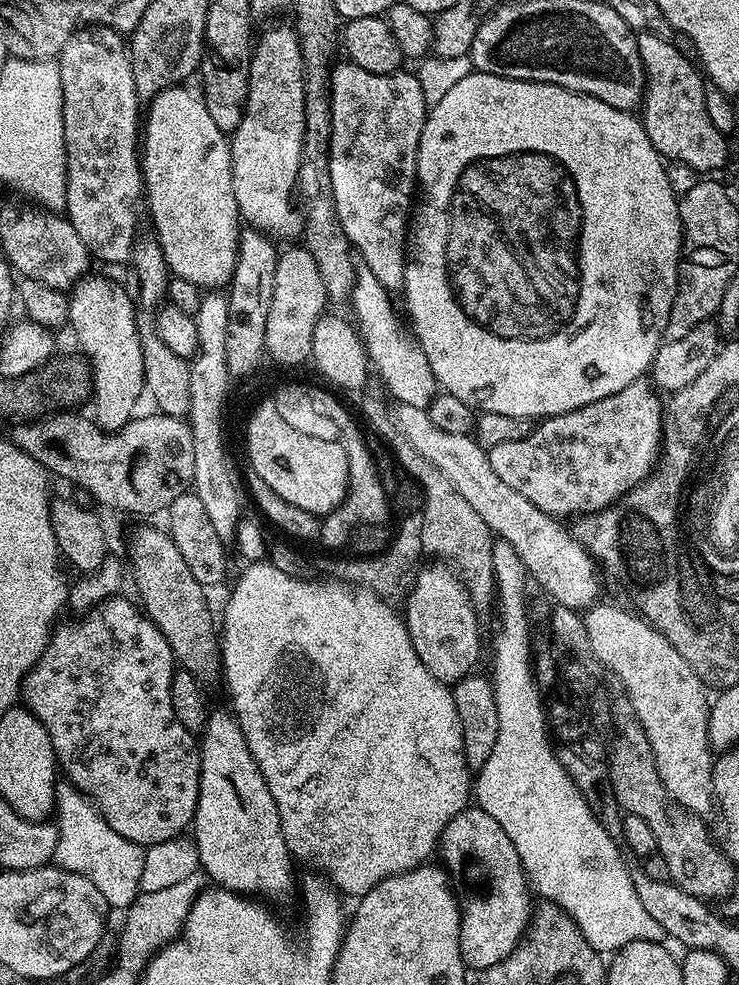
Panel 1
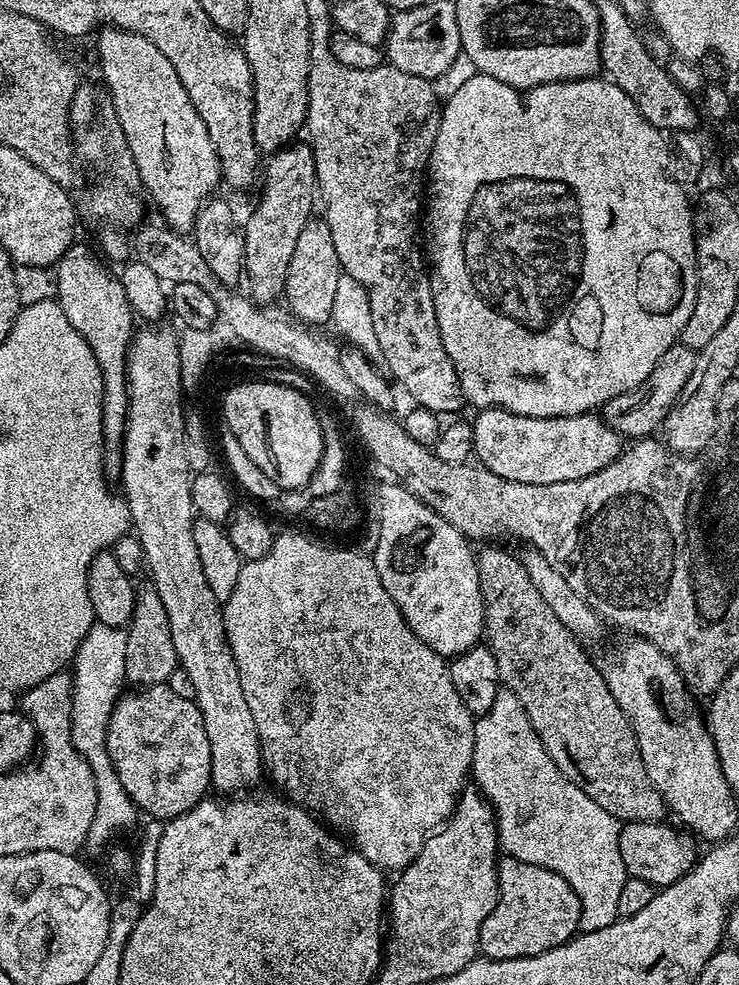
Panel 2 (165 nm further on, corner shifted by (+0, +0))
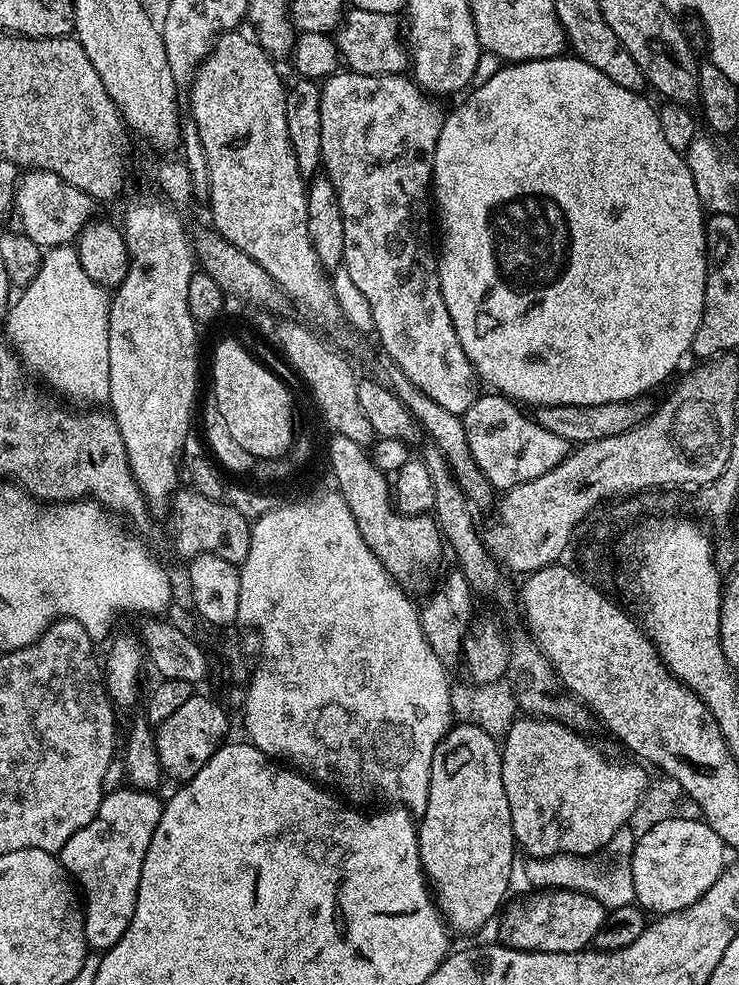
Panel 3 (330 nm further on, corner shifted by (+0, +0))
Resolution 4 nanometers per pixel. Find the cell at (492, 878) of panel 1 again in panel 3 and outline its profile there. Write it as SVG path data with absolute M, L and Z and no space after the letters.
M536 890L533 893L533 896L528 896L525 900L516 900L513 904L511 901L503 909L504 921L500 924L499 939L508 947L523 952L582 952L595 941L606 915L606 909L602 902L598 902L598 898L571 890Z

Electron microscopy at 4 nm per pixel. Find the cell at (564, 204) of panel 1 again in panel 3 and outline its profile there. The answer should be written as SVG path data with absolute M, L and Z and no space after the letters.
M561 54L561 55L559 55L559 56L552 56L552 57L550 57L550 58L549 58L549 60L521 60L521 61L519 61L519 62L512 62L512 63L509 63L509 64L508 64L508 65L507 65L507 66L500 66L500 69L498 69L498 70L497 70L497 72L496 72L496 73L494 73L494 74L493 74L493 76L492 76L492 77L490 77L490 78L489 78L489 80L488 80L488 81L486 81L486 82L485 82L485 84L480 84L480 85L479 85L479 84L480 84L480 83L477 83L477 84L476 84L476 85L475 85L475 87L473 87L473 88L472 88L472 89L471 89L471 91L469 91L469 92L468 92L468 93L467 93L467 95L465 95L465 96L464 96L464 97L463 97L463 99L464 99L464 98L465 98L465 100L464 100L464 101L462 101L462 102L461 102L461 104L460 104L460 105L458 105L458 106L457 106L457 108L456 108L456 109L454 109L454 110L453 110L453 112L451 112L451 111L449 111L449 112L448 112L448 113L447 113L447 115L445 115L445 117L444 117L444 125L443 125L443 126L442 126L442 134L438 134L438 146L437 146L437 147L436 147L436 153L435 153L435 154L434 154L434 158L433 158L433 159L432 159L432 192L433 192L433 193L434 193L434 212L435 212L435 215L436 215L436 216L437 216L437 217L438 217L438 263L439 263L439 266L440 266L440 285L441 285L441 286L442 286L442 298L443 298L443 299L444 299L444 301L445 301L445 302L446 302L446 310L450 310L450 318L451 318L451 319L452 319L452 321L453 321L453 322L454 322L454 330L455 330L455 331L456 331L456 333L457 333L457 334L458 334L458 342L462 342L462 350L466 350L466 358L470 358L470 362L471 362L471 363L472 363L472 364L473 364L473 366L475 366L475 368L476 368L476 375L477 375L477 377L479 377L479 379L480 379L480 380L481 380L481 381L483 381L483 383L484 383L484 384L485 384L485 385L487 385L487 387L488 387L488 384L489 384L489 386L490 386L490 387L492 387L492 388L489 388L489 389L492 389L492 390L495 390L495 391L496 391L496 392L497 392L497 393L499 393L499 395L502 395L502 396L506 396L506 397L508 397L508 399L509 399L509 400L511 400L511 401L513 401L513 402L519 402L519 403L520 403L520 404L521 404L521 405L524 405L524 406L529 406L529 405L528 405L528 404L532 404L532 405L531 405L531 406L539 406L539 405L542 405L542 404L569 404L569 405L570 405L570 406L594 406L594 405L595 405L595 404L605 404L605 403L606 403L606 402L622 402L622 401L623 401L623 400L634 400L634 399L636 399L636 397L637 397L637 396L643 396L643 395L645 395L645 394L648 394L648 393L651 393L651 391L650 391L650 390L651 390L651 388L656 388L656 387L658 387L658 386L659 386L659 384L660 384L660 383L662 383L662 382L663 382L663 380L664 380L664 379L666 379L666 378L667 378L667 376L668 376L668 375L670 375L670 374L671 374L671 372L672 372L672 371L674 371L674 370L675 370L675 368L676 368L676 367L678 367L678 366L679 366L679 364L680 364L680 359L682 359L682 358L683 358L683 356L684 356L684 355L685 355L685 356L686 356L686 357L687 357L687 356L688 356L688 355L689 355L689 353L691 353L691 350L692 350L692 343L693 343L693 342L694 342L694 334L698 334L698 326L699 326L699 325L700 325L700 323L701 323L701 322L702 322L702 314L703 314L703 313L704 313L704 295L705 295L705 294L706 294L706 278L707 278L707 277L708 277L708 247L707 247L707 246L706 246L706 238L705 238L705 237L704 237L704 226L705 226L705 223L706 223L706 211L705 211L705 208L704 208L704 207L703 207L703 205L702 205L702 204L701 204L701 202L700 202L700 200L699 200L699 196L698 196L698 192L697 192L697 190L695 190L695 182L694 182L694 178L693 178L693 177L692 177L692 176L691 176L691 172L690 172L690 166L688 166L688 165L687 165L687 162L686 162L686 160L685 160L685 157L684 157L684 156L683 156L683 155L681 155L681 153L678 153L678 152L676 152L676 151L675 151L675 150L674 150L674 148L673 148L673 147L671 147L671 146L670 146L670 145L669 145L669 143L667 143L667 142L666 142L666 139L665 139L665 135L664 135L664 134L662 134L662 126L660 126L660 125L659 125L659 114L658 114L658 111L657 111L657 109L656 109L656 108L655 108L655 107L654 107L654 106L653 106L653 108L652 108L652 104L651 104L651 102L650 102L650 101L648 101L648 100L643 100L643 99L644 99L644 98L645 98L645 97L644 97L644 96L643 96L643 95L640 95L640 94L637 94L637 93L634 93L634 92L631 92L631 91L630 91L630 90L626 90L626 89L625 89L625 88L623 88L623 87L622 87L622 86L618 86L618 82L610 82L610 78L606 78L606 74L602 74L602 73L601 73L601 72L599 72L599 71L598 71L598 70L594 70L594 66L590 66L590 65L589 65L589 64L588 64L588 63L586 63L586 62L585 62L585 61L584 61L584 60L581 60L581 59L579 59L579 58L577 58L577 57L576 57L576 56L575 56L575 55L572 55L572 54Z

